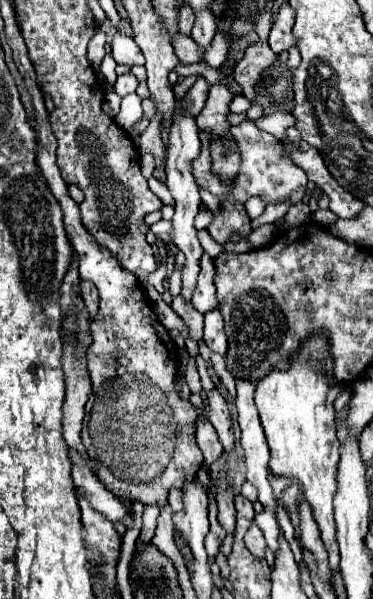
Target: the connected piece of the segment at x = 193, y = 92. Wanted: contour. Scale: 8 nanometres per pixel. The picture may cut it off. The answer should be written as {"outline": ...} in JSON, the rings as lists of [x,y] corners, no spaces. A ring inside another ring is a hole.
{"outline":[[[199,76],[197,82],[185,94],[185,106],[189,106],[189,114],[197,116],[203,110],[205,100],[207,100],[207,92],[209,92],[209,84],[203,76]]]}

